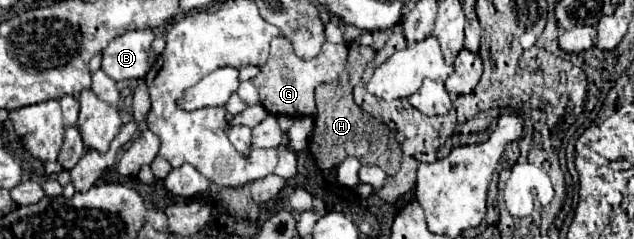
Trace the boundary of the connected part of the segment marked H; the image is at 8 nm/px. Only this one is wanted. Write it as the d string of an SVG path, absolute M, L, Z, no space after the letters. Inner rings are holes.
M342 73L336 81L320 85L316 89L316 107L318 115L314 119L314 133L308 149L318 169L330 183L334 183L334 167L338 167L338 163L348 155L360 159L362 165L376 165L388 175L396 175L400 171L402 149L396 141L396 135L372 115L362 113L362 109L352 99L352 85L346 73Z

